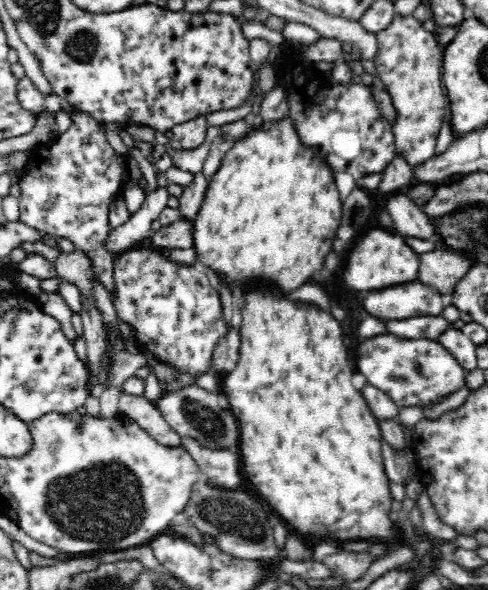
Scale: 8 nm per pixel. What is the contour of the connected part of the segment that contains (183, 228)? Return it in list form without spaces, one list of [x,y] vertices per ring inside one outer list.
[[[176,220],[173,224],[166,227],[161,227],[159,231],[152,234],[145,245],[155,248],[157,252],[171,252],[173,249],[186,249],[193,247],[193,225],[192,221]]]

